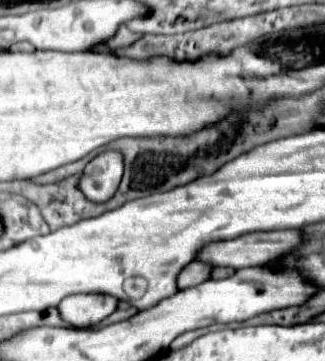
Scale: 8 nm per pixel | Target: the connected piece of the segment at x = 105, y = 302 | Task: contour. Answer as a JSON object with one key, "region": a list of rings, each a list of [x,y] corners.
{"region":[[[76,294],[60,302],[58,312],[74,328],[90,328],[116,310],[118,298],[106,294]]]}

